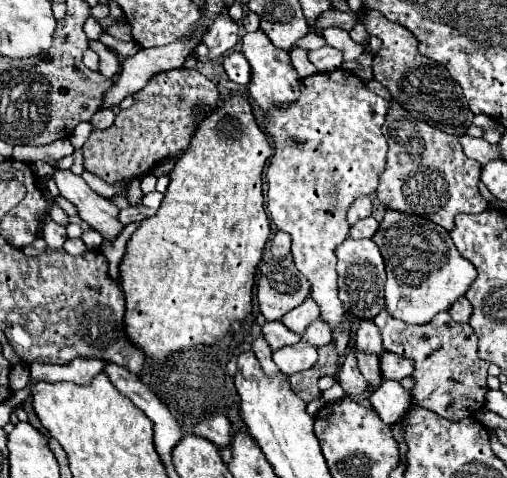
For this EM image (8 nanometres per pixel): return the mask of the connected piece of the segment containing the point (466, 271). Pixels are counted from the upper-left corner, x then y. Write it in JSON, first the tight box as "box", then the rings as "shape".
{"box":[372,209,476,323],"shape":[[[388,209],[372,241],[380,247],[386,263],[386,311],[404,323],[430,323],[434,315],[448,311],[464,297],[476,279],[474,265],[458,253],[450,233],[430,219]]]}

